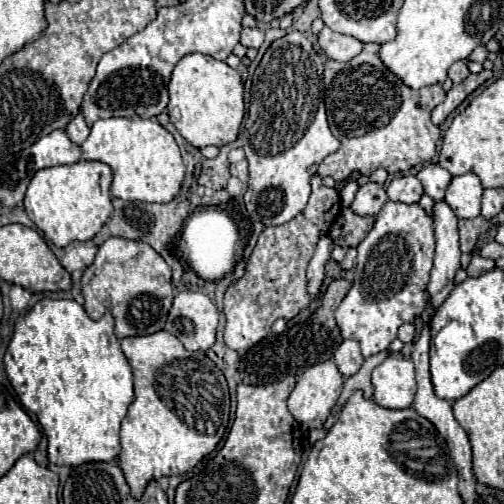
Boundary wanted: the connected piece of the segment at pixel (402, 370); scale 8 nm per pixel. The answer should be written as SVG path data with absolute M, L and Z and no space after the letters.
M389 356L373 370L373 400L383 408L411 408L417 392L415 368L411 360Z

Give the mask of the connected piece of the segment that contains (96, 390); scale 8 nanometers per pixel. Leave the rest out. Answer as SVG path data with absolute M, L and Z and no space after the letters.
M43 298L27 314L23 314L23 316L17 318L15 330L13 330L13 338L11 338L9 346L7 346L3 364L5 364L7 378L9 378L13 390L19 396L19 402L23 404L25 410L29 410L31 414L37 416L43 432L47 434L47 440L49 440L49 462L59 464L59 466L79 466L79 464L85 464L85 462L111 462L111 460L115 460L119 456L119 452L121 452L121 444L119 444L121 420L125 418L127 408L133 402L133 372L131 372L131 366L129 366L125 354L119 348L119 340L117 340L117 336L113 332L113 316L109 312L105 312L99 320L91 320L87 316L85 308L81 304L77 304L75 300Z

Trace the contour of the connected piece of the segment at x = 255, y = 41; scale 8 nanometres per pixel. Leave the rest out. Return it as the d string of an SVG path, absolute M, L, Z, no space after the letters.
M243 28L241 44L247 48L259 48L263 44L263 32L259 28Z

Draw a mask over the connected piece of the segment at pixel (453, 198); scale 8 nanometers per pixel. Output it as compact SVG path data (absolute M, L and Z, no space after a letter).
M469 172L453 176L445 192L445 202L451 206L457 218L475 218L481 212L481 196L483 196L483 186L479 178Z

